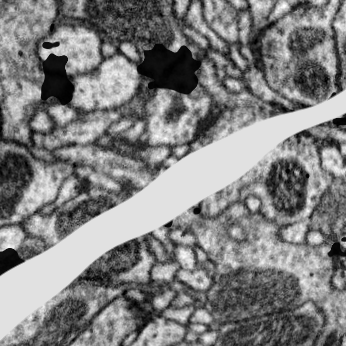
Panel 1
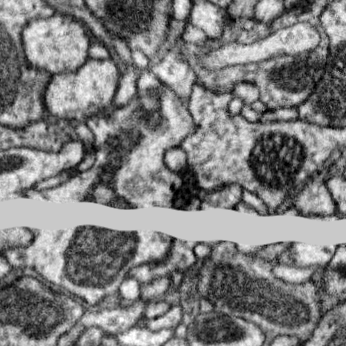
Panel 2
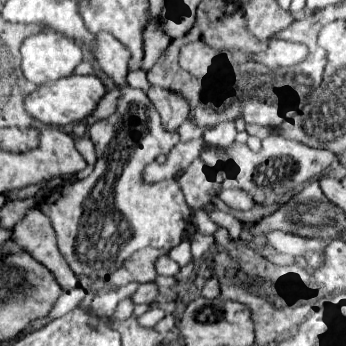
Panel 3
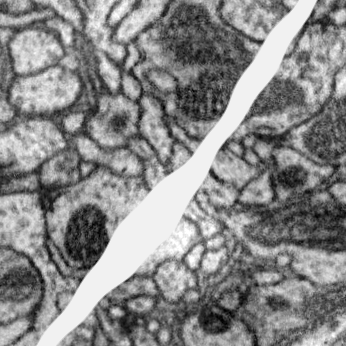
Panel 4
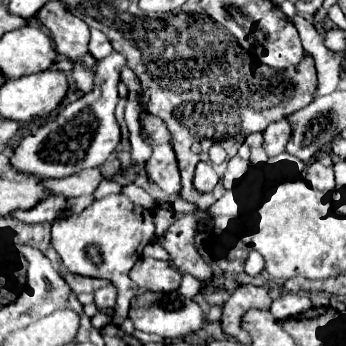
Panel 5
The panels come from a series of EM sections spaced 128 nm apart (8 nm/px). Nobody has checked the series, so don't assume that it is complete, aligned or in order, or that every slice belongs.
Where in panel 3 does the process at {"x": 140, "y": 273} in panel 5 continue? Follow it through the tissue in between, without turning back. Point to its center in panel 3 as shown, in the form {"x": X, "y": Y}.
{"x": 166, "y": 266}

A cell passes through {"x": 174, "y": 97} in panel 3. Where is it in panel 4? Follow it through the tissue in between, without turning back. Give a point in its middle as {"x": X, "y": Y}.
{"x": 154, "y": 127}

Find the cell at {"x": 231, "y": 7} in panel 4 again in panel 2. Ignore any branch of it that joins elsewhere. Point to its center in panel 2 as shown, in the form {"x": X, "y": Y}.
{"x": 268, "y": 10}

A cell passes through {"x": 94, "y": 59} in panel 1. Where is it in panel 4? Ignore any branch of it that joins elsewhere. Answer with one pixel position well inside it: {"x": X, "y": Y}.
{"x": 34, "y": 50}

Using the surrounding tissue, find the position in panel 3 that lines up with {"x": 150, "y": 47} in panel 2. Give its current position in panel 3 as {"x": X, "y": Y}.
{"x": 149, "y": 58}

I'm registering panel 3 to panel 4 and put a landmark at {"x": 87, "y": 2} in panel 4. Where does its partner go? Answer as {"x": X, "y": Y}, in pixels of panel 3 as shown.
{"x": 96, "y": 9}

